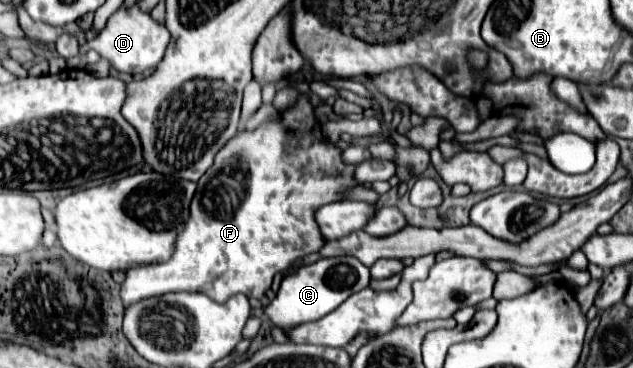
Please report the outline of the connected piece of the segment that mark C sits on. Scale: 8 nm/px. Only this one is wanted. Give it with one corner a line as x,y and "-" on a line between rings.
351,256
321,258
321,260
317,260
309,266
303,266
299,270
295,270
293,274
285,276
277,296
265,308
265,314
277,328
281,328
283,332
289,332
295,326
319,320
325,314
333,312
351,294
369,286
369,280
371,280
369,278
369,268
365,268
357,258
351,258

